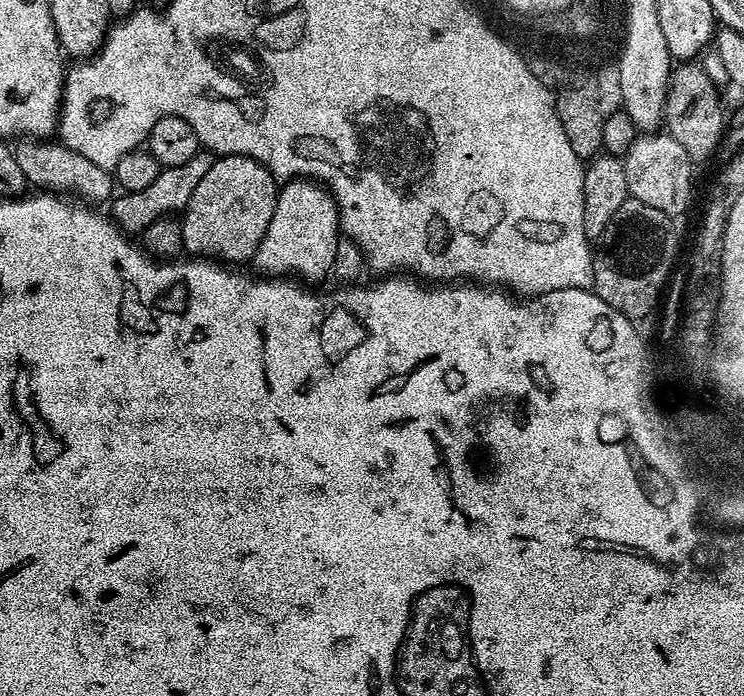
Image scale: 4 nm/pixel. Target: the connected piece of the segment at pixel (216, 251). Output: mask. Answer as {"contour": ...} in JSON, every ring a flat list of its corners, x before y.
{"contour":[[221,156,213,159,210,170,206,170,202,182,198,182,194,194,190,194,190,202,182,213,180,225,184,252,196,258,211,258,217,262,231,262,236,266,243,265,240,264,243,260,255,261,256,251,262,242,262,234,266,234,266,226,270,226,270,218,274,218,277,191,276,177,272,175,270,169,259,164,254,158]]}

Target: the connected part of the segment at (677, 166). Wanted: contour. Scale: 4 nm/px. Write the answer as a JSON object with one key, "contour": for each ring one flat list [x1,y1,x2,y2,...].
{"contour":[[646,132,637,135,623,156,629,197,646,203,668,216,676,218,684,213,692,198,694,161,678,140,667,132]]}

